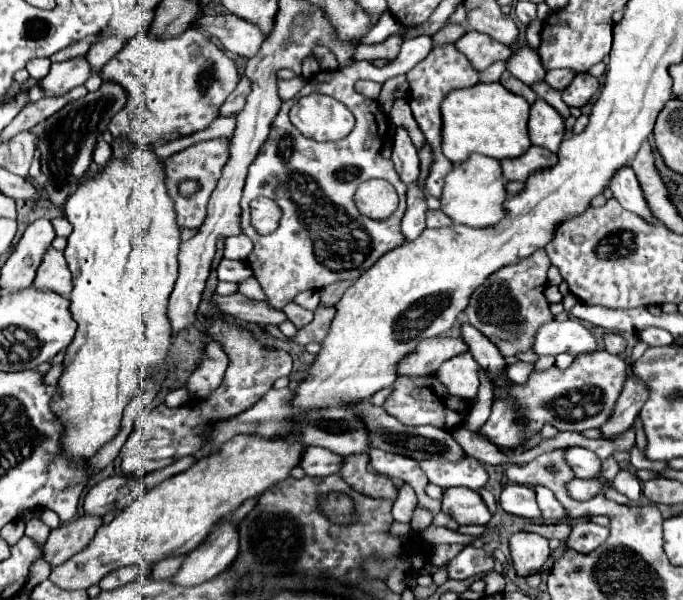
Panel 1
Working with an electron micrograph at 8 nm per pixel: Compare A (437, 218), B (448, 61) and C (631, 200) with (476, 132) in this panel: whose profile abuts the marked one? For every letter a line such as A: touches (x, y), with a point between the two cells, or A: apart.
A: apart
B: touches (442, 121)
C: apart

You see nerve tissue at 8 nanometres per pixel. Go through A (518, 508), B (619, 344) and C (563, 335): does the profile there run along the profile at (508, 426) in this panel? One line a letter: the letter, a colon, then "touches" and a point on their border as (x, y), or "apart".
A: apart
B: touches (612, 353)
C: touches (585, 353)

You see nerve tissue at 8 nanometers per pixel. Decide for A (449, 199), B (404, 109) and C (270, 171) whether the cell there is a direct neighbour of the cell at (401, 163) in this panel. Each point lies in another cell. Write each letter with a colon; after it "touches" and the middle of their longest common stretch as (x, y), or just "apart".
A: apart
B: touches (410, 136)
C: touches (397, 172)

